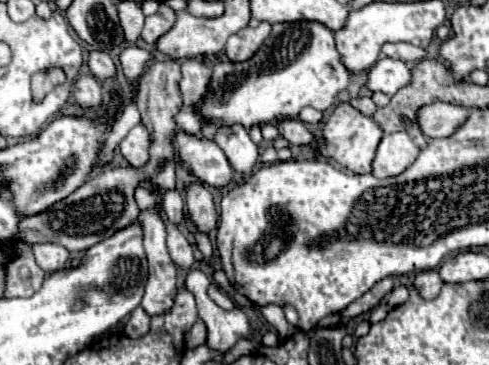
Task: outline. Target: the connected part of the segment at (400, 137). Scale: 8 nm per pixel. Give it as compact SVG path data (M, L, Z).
M407 132L385 134L379 142L371 174L375 178L397 176L415 162L417 154L419 148L415 146L415 142L409 138Z

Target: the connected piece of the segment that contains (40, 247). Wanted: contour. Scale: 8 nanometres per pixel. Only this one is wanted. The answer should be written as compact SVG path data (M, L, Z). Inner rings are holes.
M35 244L33 254L37 264L49 274L55 270L63 270L69 260L69 250L59 244Z

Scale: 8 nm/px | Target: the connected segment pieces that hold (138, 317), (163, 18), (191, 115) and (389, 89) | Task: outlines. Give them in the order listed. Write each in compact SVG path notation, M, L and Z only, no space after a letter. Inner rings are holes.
M139 306L137 310L131 312L131 318L127 320L123 332L125 332L125 336L129 336L129 338L141 338L143 334L147 334L149 322L151 322L151 318L149 318L149 316L145 314L145 310Z
M161 4L157 14L145 18L145 26L143 26L141 38L147 44L155 44L165 32L169 32L173 28L173 24L175 24L175 12L169 6Z
M181 110L177 116L175 116L175 122L179 122L181 130L189 132L189 134L199 134L201 130L201 120L195 116L195 112L191 110Z
M381 58L371 70L369 70L369 80L367 88L371 92L385 92L387 96L397 94L399 88L407 86L411 82L411 70L403 60L393 60L393 58Z

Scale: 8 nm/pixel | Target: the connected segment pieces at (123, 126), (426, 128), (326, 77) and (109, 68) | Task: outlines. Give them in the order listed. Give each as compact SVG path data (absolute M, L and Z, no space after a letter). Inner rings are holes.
M135 98L123 108L123 114L117 118L117 122L113 124L111 132L107 134L107 140L103 144L103 150L99 152L99 166L107 166L113 160L113 150L117 148L117 144L127 136L127 132L139 122L139 110L135 106Z
M435 102L423 106L417 114L419 126L429 138L447 138L455 134L455 130L467 120L469 110L461 106L453 106L447 102Z
M285 22L285 24L273 24L271 36L263 42L263 46L255 52L245 62L231 62L231 60L221 60L213 66L213 76L209 80L207 92L201 98L199 106L195 112L201 116L203 122L217 122L219 126L235 126L241 124L247 130L253 126L265 126L281 120L293 120L299 116L299 112L305 106L317 108L325 112L335 96L347 88L349 82L349 72L339 60L339 54L335 50L335 40L333 32L327 30L319 22Z
M93 50L91 54L89 54L89 70L91 70L91 74L97 78L97 80L109 80L109 78L115 78L115 74L117 74L117 68L115 68L115 64L113 64L113 60L111 60L111 56L109 54L105 54L105 52L97 52L97 50Z

